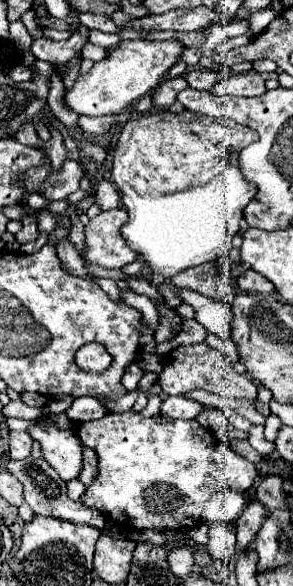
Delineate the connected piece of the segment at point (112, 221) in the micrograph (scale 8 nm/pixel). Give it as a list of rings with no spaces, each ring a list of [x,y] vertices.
[[[122,207],[102,211],[90,219],[90,225],[84,229],[88,245],[84,259],[108,269],[120,269],[122,265],[136,261],[136,251],[132,251],[120,235],[120,227],[126,219],[128,213]]]

